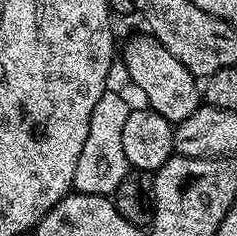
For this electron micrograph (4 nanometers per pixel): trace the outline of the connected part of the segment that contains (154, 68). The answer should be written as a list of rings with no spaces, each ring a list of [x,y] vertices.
[[[141,32],[124,46],[124,70],[128,78],[144,93],[147,109],[158,112],[170,123],[186,120],[190,112],[202,105],[202,86],[191,72],[177,60],[171,52],[166,52],[164,45],[147,32]]]

